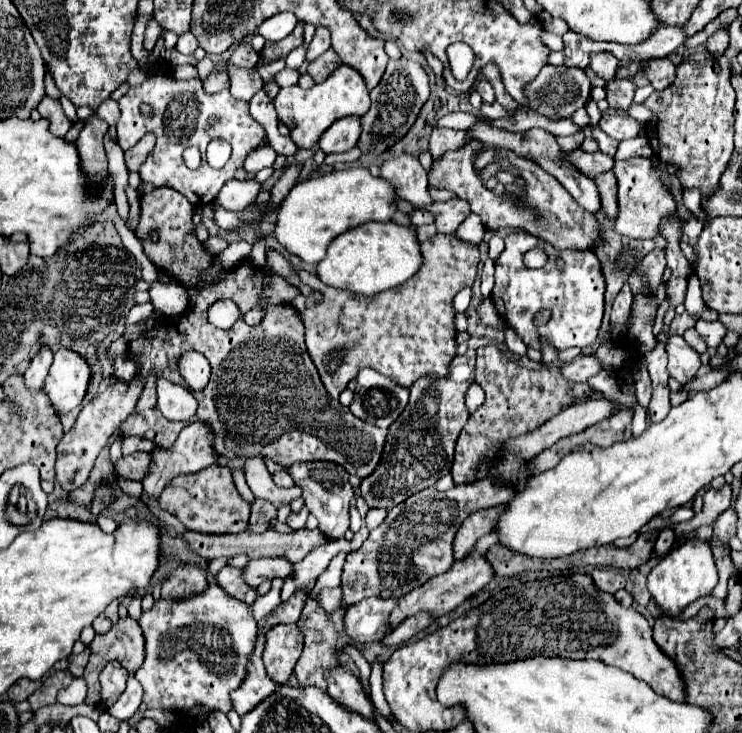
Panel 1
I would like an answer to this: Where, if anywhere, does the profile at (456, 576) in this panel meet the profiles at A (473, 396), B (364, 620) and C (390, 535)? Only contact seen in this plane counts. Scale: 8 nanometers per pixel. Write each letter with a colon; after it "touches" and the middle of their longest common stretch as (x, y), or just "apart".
A: apart
B: touches (389, 614)
C: touches (426, 582)

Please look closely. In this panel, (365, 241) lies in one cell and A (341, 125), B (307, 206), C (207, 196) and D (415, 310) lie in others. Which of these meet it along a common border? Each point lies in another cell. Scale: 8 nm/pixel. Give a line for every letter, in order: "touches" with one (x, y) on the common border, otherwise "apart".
A: apart
B: touches (348, 230)
C: apart
D: touches (373, 293)

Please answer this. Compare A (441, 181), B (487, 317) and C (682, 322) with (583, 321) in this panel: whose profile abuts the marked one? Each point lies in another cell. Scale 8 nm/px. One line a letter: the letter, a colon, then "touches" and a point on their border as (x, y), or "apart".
A: touches (550, 244)
B: touches (497, 311)
C: apart

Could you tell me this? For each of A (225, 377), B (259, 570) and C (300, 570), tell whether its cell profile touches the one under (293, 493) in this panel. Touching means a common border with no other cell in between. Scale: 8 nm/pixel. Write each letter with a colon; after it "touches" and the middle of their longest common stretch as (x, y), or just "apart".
A: touches (255, 456)
B: apart
C: apart

